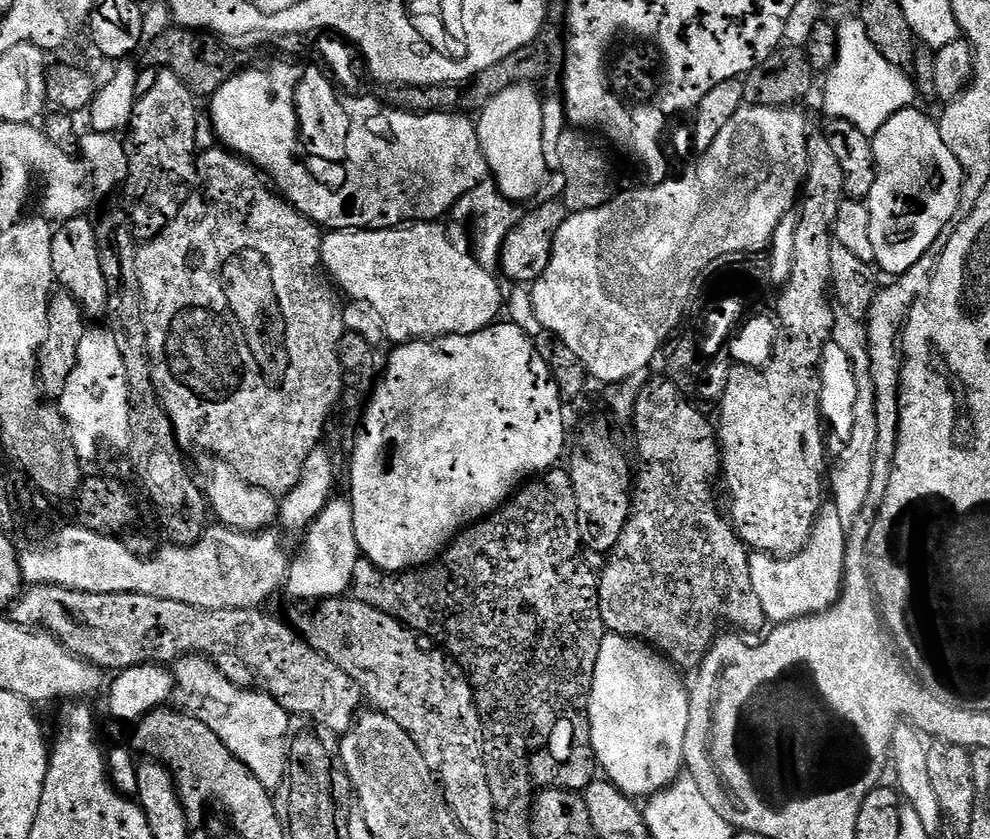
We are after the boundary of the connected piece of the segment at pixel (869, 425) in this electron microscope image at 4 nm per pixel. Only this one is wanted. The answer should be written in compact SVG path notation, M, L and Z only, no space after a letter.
M837 311L832 318L831 343L844 352L848 359L847 371L855 379L858 398L854 405L854 428L848 440L843 441L840 457L830 464L830 500L836 505L838 518L849 526L866 501L870 490L871 472L874 470L875 442L878 439L877 407L875 406L874 380L871 378L870 350L868 349L868 329L864 320L850 318L850 314Z

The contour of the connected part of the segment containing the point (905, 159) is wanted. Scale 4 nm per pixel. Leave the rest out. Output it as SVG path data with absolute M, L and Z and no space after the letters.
M916 106L903 108L872 137L872 149L876 159L876 181L874 190L870 190L866 201L870 210L870 243L874 246L875 267L881 273L889 272L892 278L899 278L910 271L926 255L930 246L934 246L934 242L941 239L940 231L944 227L947 229L957 219L960 191L964 188L966 176L966 170L958 162L952 148L946 146L946 142L942 142L939 123L918 109Z

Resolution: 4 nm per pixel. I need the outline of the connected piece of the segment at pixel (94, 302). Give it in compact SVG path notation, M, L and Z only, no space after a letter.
M87 215L75 216L63 221L52 233L50 246L50 262L54 266L55 283L65 292L80 301L85 317L103 317L108 311L108 295L106 294L106 274L102 274L102 262L98 259L98 238L96 237L96 224L88 221Z

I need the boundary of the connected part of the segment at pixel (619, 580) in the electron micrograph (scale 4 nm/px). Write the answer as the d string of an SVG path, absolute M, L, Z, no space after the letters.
M661 378L661 380L652 380L649 384L644 384L640 388L640 393L637 394L636 400L634 396L634 403L630 408L630 417L632 416L632 428L636 431L636 456L640 459L640 473L637 474L636 478L634 476L634 504L635 511L633 511L632 515L628 517L628 525L624 527L622 530L622 534L620 535L620 540L616 544L615 548L612 549L610 553L610 559L612 561L609 562L608 565L604 568L604 573L601 571L598 576L598 587L600 590L600 617L602 618L602 622L604 623L605 629L609 633L618 635L618 636L631 636L633 640L641 641L649 646L651 646L655 651L663 654L677 669L685 670L684 668L689 668L689 670L695 670L699 668L700 663L704 661L705 656L707 655L710 648L712 648L714 641L717 639L718 632L716 632L716 623L719 620L725 620L728 624L733 624L736 628L760 628L762 626L765 627L766 621L764 618L764 611L762 610L762 602L758 599L758 594L754 590L754 582L750 578L750 562L748 561L750 552L746 547L743 540L740 539L736 534L735 528L732 527L731 523L726 519L725 513L723 511L720 512L716 509L716 496L712 493L712 476L719 477L722 472L722 453L720 451L720 441L718 439L717 429L714 427L713 421L712 424L707 420L706 417L703 416L702 413L699 412L698 409L695 408L694 405L691 404L689 397L681 390L680 387L676 385L672 380L667 378Z

